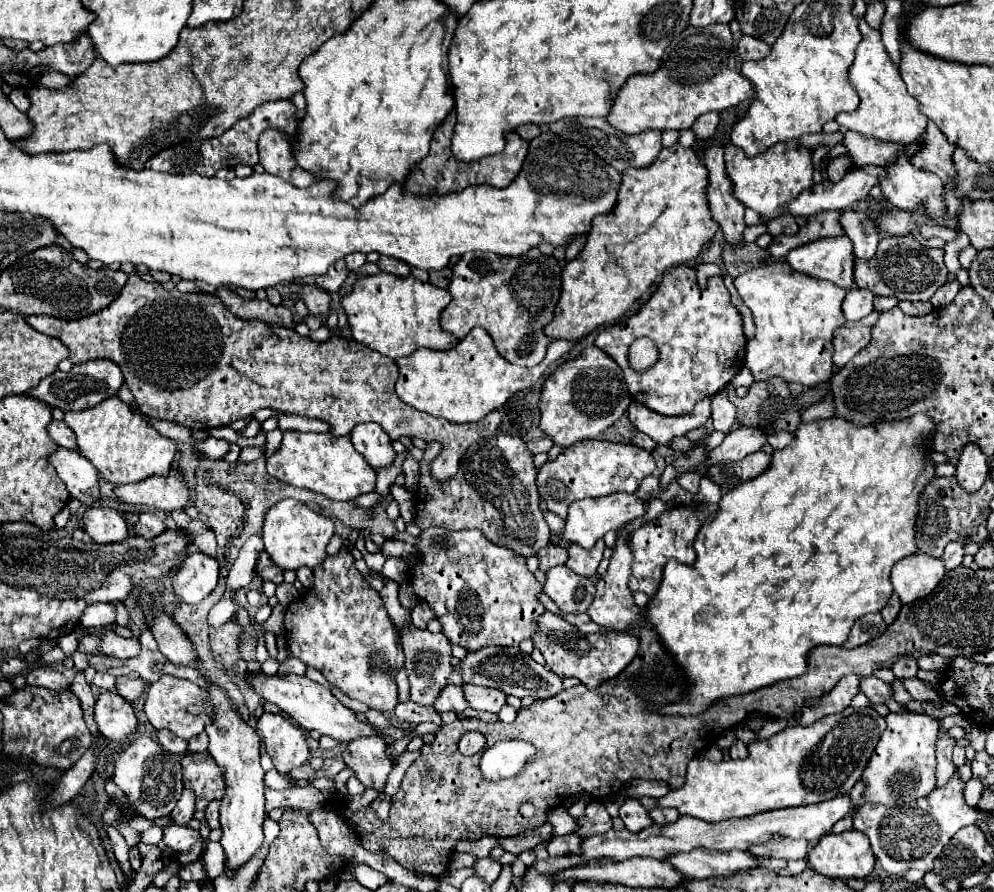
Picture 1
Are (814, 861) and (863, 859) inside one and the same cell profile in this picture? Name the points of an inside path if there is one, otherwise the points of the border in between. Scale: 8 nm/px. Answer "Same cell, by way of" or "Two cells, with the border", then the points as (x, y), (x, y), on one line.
Same cell, by way of (865, 868)

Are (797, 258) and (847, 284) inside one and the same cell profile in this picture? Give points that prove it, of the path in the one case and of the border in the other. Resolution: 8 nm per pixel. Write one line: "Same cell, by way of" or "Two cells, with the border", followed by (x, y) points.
Same cell, by way of (798, 256), (827, 263), (835, 275)

